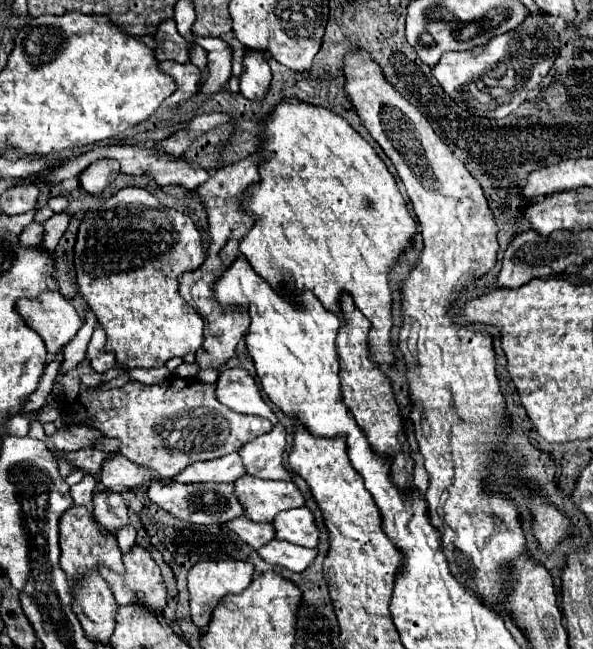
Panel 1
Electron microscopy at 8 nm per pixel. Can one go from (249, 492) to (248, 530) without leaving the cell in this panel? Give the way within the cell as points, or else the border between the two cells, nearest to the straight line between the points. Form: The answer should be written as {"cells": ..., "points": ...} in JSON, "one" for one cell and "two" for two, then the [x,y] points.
{"cells":"two","points":[[244,516],[246,516],[246,518],[255,520],[259,523],[271,522]]}

